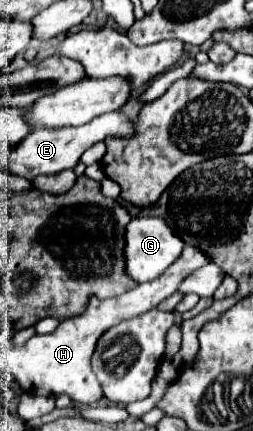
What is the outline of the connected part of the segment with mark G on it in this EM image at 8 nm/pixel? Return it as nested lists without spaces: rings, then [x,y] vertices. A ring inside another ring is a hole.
[[[137,216],[133,218],[129,224],[127,224],[127,234],[125,234],[125,256],[127,256],[127,274],[135,280],[135,282],[149,282],[157,276],[161,276],[167,266],[171,266],[185,242],[173,234],[173,230],[167,226],[167,222],[163,218],[157,218],[157,216]]]

